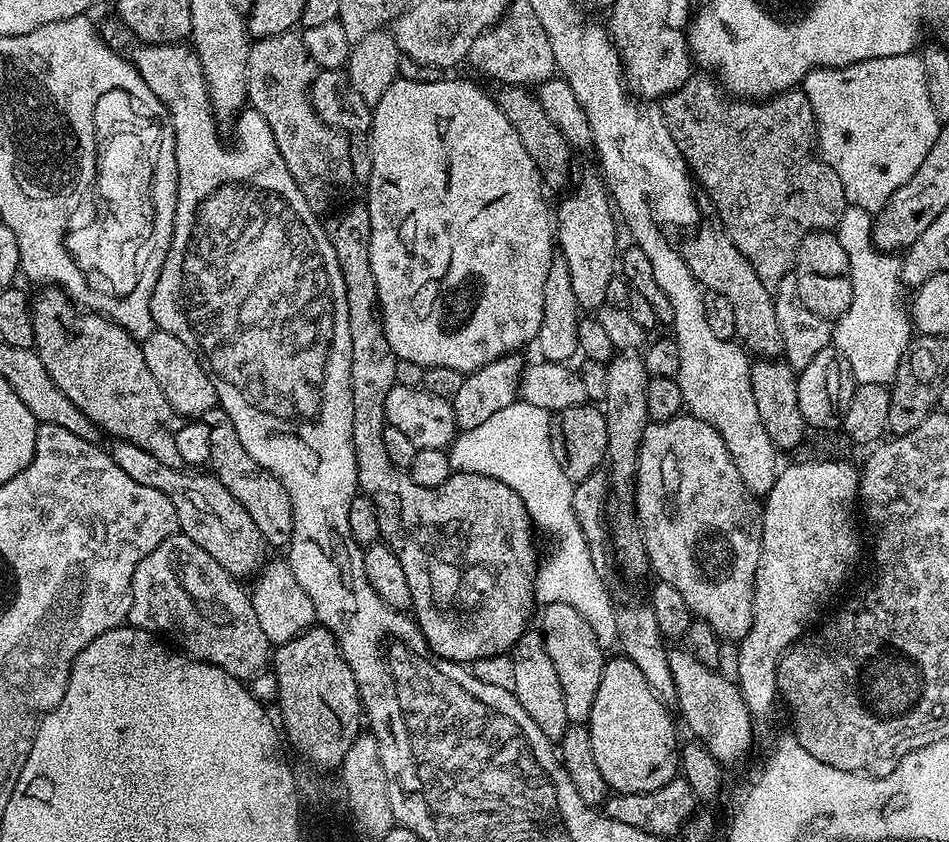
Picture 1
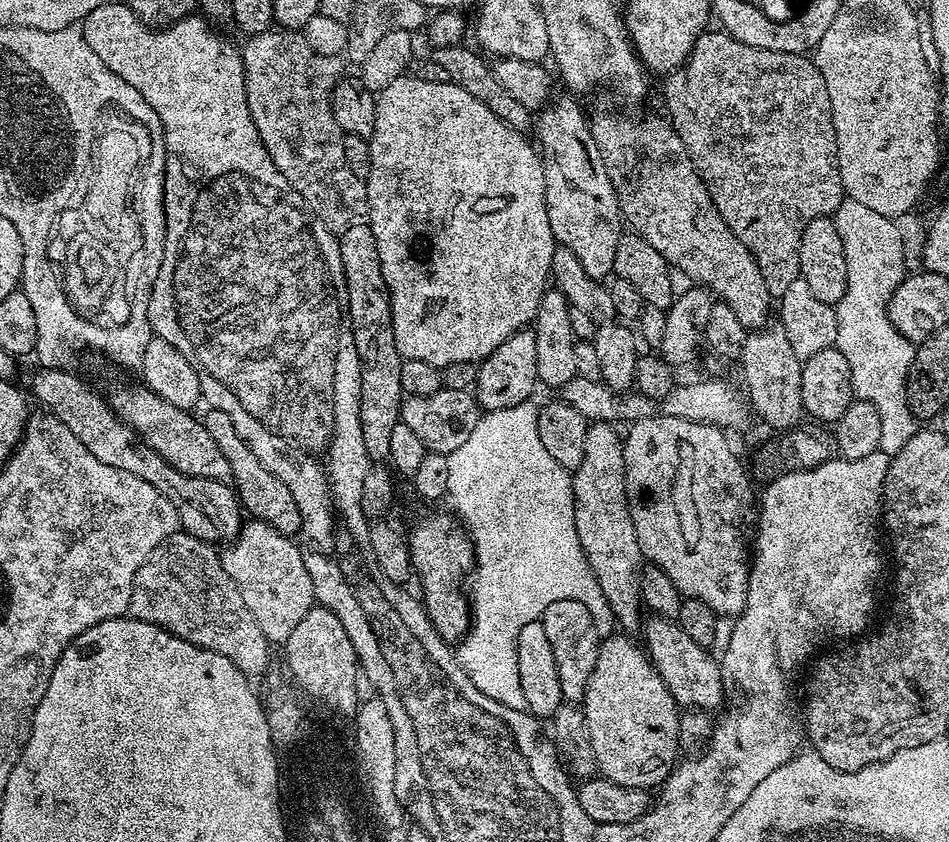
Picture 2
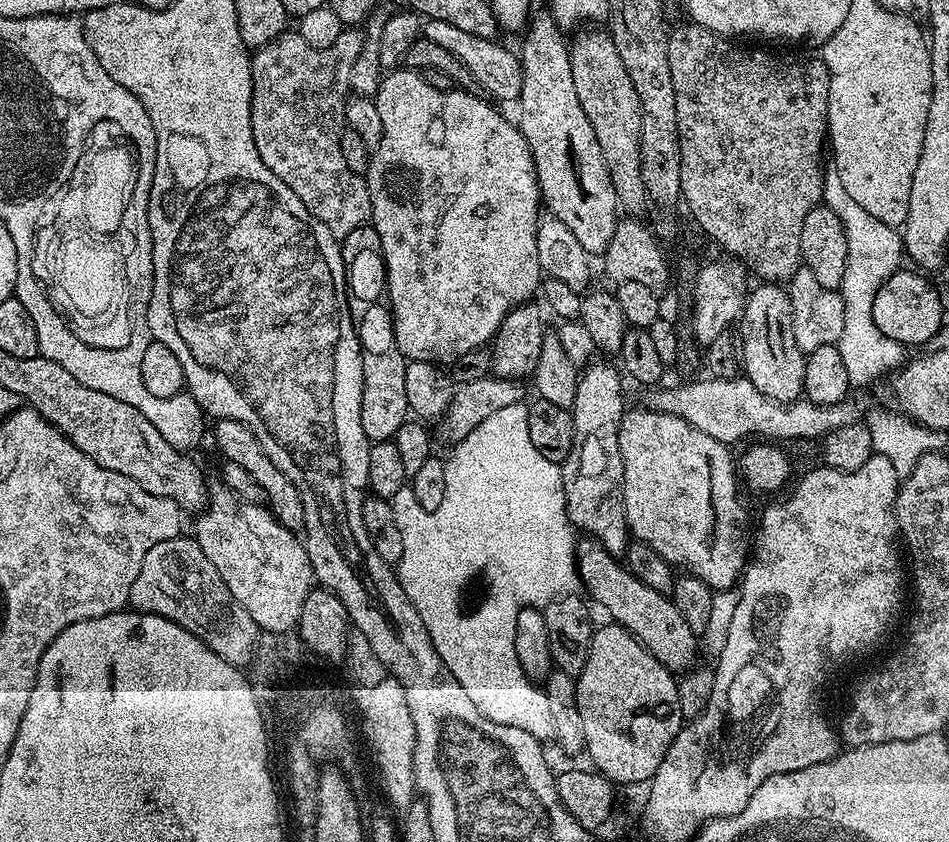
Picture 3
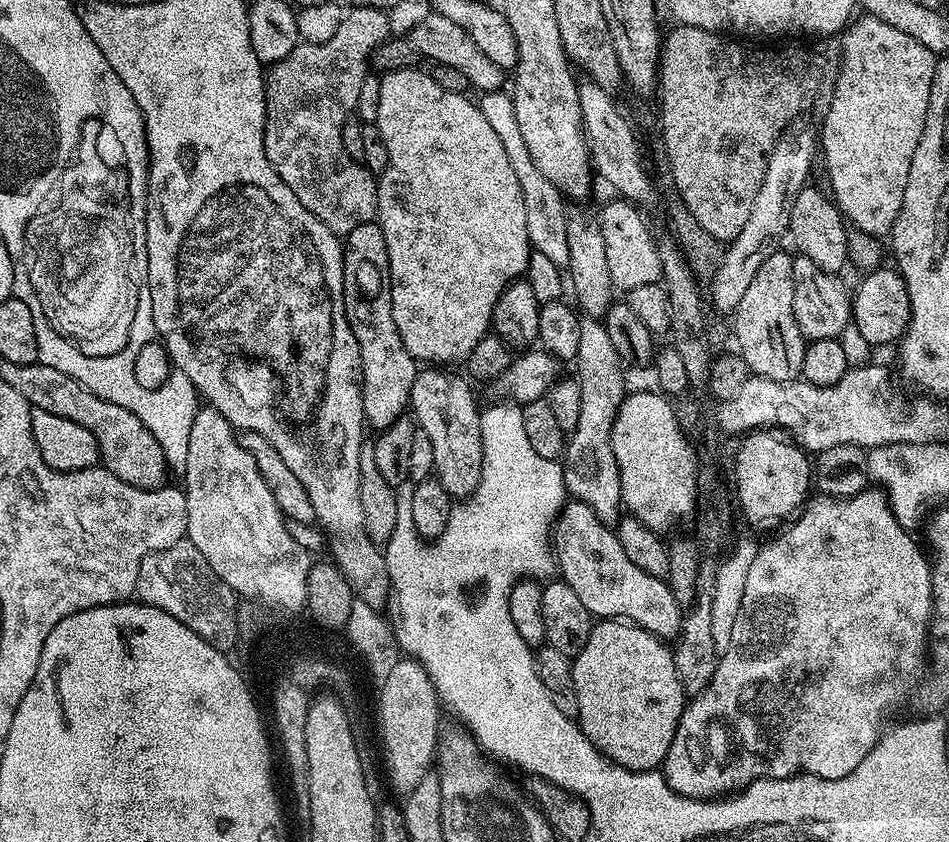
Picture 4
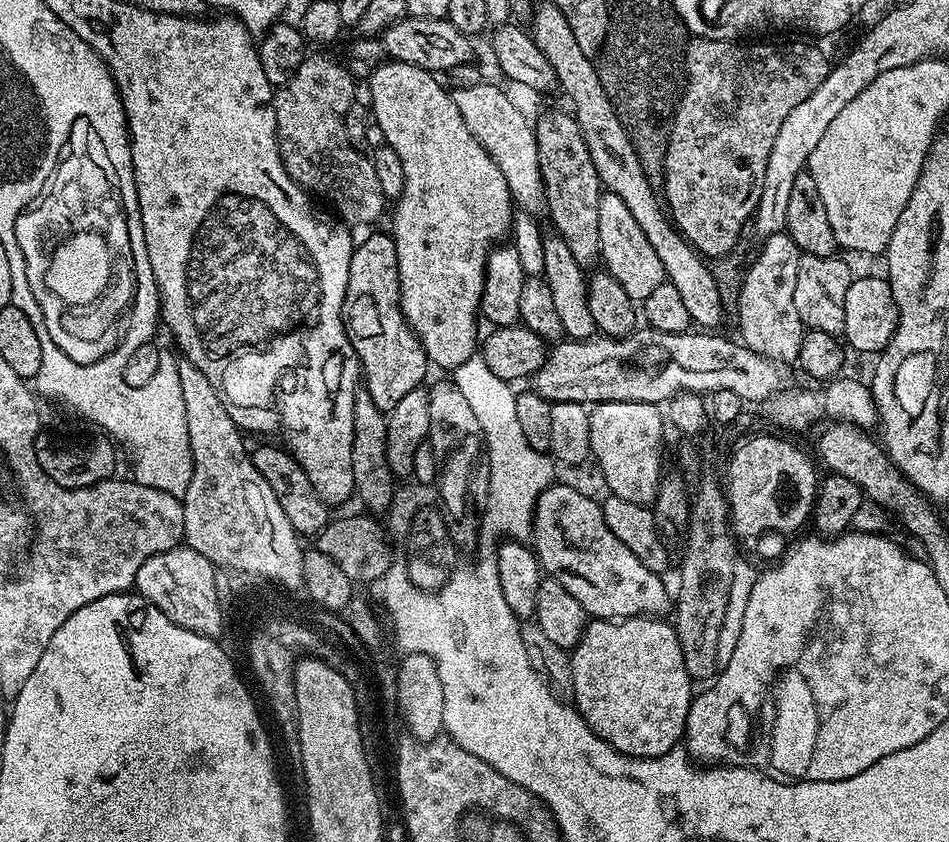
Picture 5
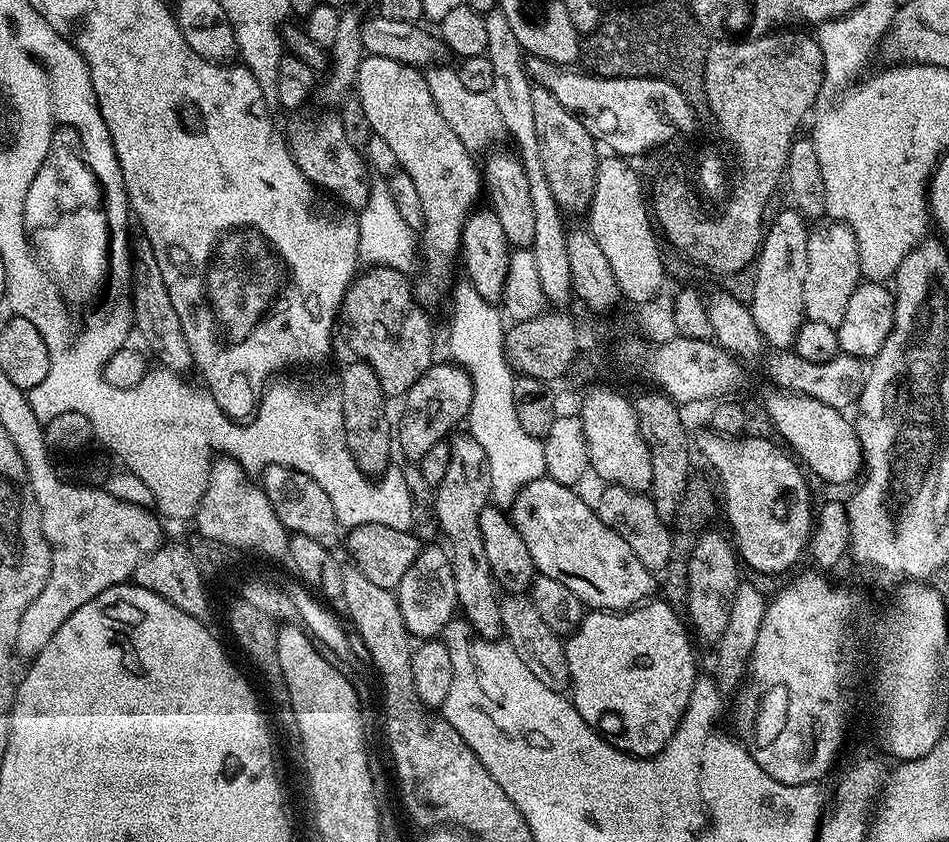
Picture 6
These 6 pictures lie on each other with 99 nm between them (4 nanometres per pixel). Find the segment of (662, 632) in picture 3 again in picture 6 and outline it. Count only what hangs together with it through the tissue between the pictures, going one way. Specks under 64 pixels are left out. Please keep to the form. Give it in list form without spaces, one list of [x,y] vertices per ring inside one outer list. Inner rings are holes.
[[[541,478],[530,482],[526,486],[522,486],[522,490],[516,492],[516,497],[510,509],[510,515],[514,526],[518,530],[518,534],[522,534],[522,542],[526,542],[526,550],[530,550],[530,558],[534,558],[534,566],[537,573],[546,578],[554,578],[558,582],[562,582],[562,586],[566,586],[569,590],[574,590],[574,594],[578,594],[580,601],[592,610],[622,612],[645,603],[655,593],[652,591],[656,588],[657,577],[646,566],[642,566],[642,562],[638,562],[638,558],[634,555],[634,550],[630,550],[628,543],[619,534],[614,534],[614,530],[610,530],[610,526],[606,526],[606,522],[602,522],[602,518],[598,518],[595,507],[589,501],[587,504],[576,491],[575,487],[563,484],[562,482],[554,482],[547,478]]]

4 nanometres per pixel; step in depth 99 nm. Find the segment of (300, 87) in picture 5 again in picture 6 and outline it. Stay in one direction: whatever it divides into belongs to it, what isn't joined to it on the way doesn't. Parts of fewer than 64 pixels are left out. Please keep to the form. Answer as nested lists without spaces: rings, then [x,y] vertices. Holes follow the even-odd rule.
[[[339,115],[320,116],[310,126],[296,128],[290,135],[292,156],[302,174],[329,197],[335,198],[343,207],[359,210],[366,206],[370,187],[370,168],[361,149],[350,146],[342,131]]]

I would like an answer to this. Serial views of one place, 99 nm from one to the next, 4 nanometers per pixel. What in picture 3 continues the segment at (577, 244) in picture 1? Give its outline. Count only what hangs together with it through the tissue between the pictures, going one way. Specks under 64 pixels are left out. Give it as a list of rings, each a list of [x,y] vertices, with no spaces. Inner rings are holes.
[[[540,11],[533,15],[523,33],[524,49],[519,49],[518,52],[522,66],[518,127],[526,138],[530,154],[536,163],[540,198],[547,211],[574,233],[574,238],[578,238],[578,243],[588,253],[602,254],[610,246],[610,240],[614,238],[618,219],[616,191],[606,170],[606,158],[602,158],[602,146],[598,146],[598,138],[594,138],[594,126],[590,126],[590,118],[586,118],[586,110],[582,110],[582,102],[578,102],[578,93],[574,91],[574,74],[570,74],[572,63],[568,57],[569,41],[556,19],[547,11]]]

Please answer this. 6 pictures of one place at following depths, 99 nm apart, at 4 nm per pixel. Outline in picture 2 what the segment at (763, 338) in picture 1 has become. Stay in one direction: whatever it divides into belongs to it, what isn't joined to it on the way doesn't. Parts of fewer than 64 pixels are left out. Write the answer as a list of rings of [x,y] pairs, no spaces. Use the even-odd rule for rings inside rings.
[[[604,108],[601,112],[591,113],[590,127],[594,142],[598,142],[598,154],[602,154],[602,162],[606,166],[606,174],[610,174],[612,184],[616,188],[620,197],[620,211],[622,220],[631,231],[637,232],[642,238],[646,238],[646,242],[650,242],[650,246],[654,246],[654,250],[658,250],[658,254],[662,254],[662,258],[666,258],[666,262],[677,273],[680,272],[684,276],[689,276],[693,285],[707,289],[713,297],[719,298],[723,303],[730,306],[730,310],[734,310],[734,314],[738,314],[738,322],[742,322],[742,326],[746,330],[755,330],[763,328],[769,323],[771,314],[774,312],[774,298],[770,294],[770,290],[766,290],[766,278],[762,278],[762,270],[758,266],[758,262],[750,254],[750,250],[738,238],[738,234],[734,234],[734,230],[730,230],[730,226],[722,218],[722,214],[714,206],[714,202],[708,193],[708,187],[700,180],[696,167],[692,165],[691,158],[688,157],[686,146],[682,142],[682,138],[678,138],[678,134],[671,126],[671,123],[663,115],[660,116],[639,116],[636,112],[615,112],[612,108]],[[661,116],[661,117],[660,117]],[[628,180],[636,180],[636,185],[632,185]],[[680,271],[680,272],[679,272]]]

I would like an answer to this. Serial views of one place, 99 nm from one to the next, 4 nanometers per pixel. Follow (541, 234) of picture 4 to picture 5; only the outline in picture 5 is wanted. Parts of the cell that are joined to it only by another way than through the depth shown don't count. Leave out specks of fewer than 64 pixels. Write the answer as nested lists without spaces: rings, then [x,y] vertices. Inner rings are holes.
[[[482,82],[478,86],[470,86],[467,90],[455,90],[451,93],[454,106],[458,106],[458,114],[462,114],[462,122],[466,128],[498,162],[498,170],[502,170],[502,178],[506,178],[506,186],[512,191],[513,203],[524,212],[537,218],[545,215],[548,199],[544,193],[544,175],[540,169],[538,158],[538,142],[533,121],[524,117],[524,112],[496,84]]]

